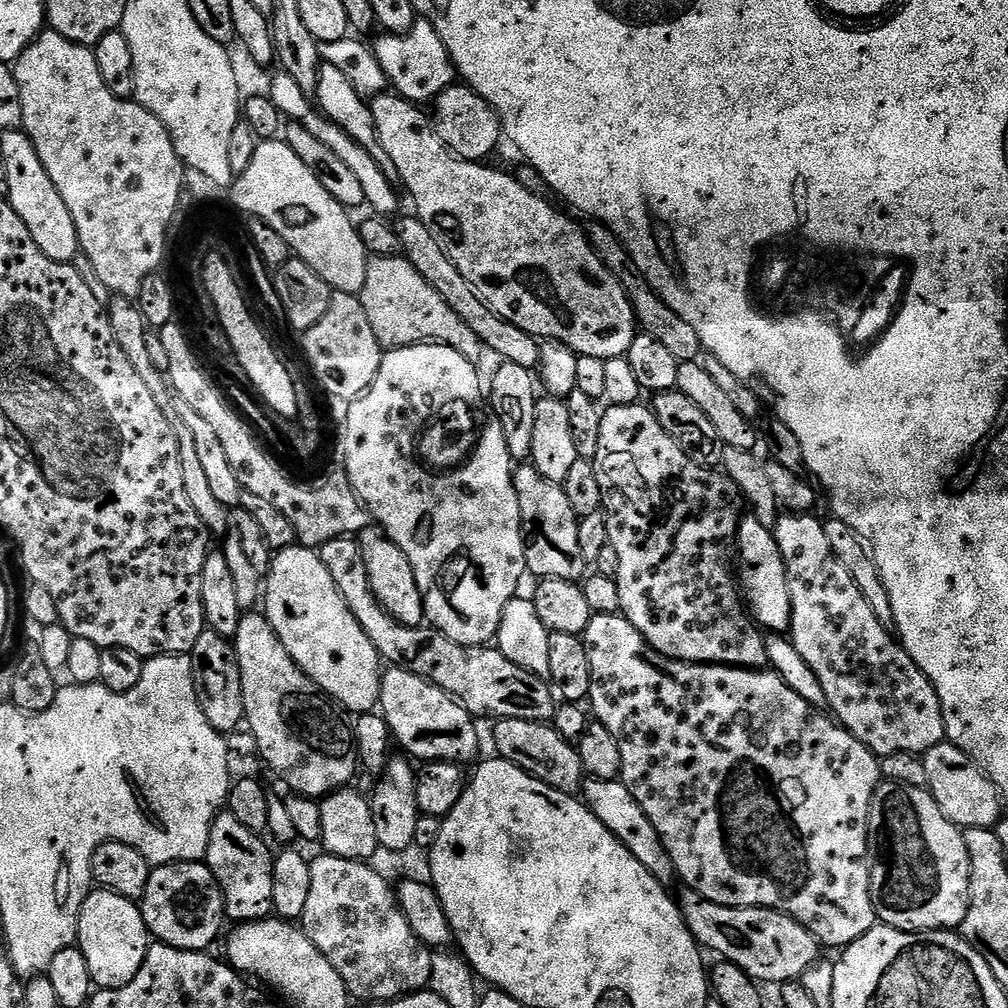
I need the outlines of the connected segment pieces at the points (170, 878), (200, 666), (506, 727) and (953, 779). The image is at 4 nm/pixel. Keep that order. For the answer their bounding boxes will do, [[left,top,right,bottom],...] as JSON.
[[139,862,226,952],[190,630,244,734],[492,718,586,796],[922,742,1002,830]]

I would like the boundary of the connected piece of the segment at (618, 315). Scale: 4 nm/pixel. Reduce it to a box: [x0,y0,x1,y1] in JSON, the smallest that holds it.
[370,94,638,361]

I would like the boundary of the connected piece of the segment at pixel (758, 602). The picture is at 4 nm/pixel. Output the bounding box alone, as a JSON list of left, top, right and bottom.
[736,514,792,633]

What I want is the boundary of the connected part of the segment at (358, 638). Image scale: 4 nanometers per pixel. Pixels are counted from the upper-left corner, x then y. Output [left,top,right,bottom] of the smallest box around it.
[262,546,382,713]

